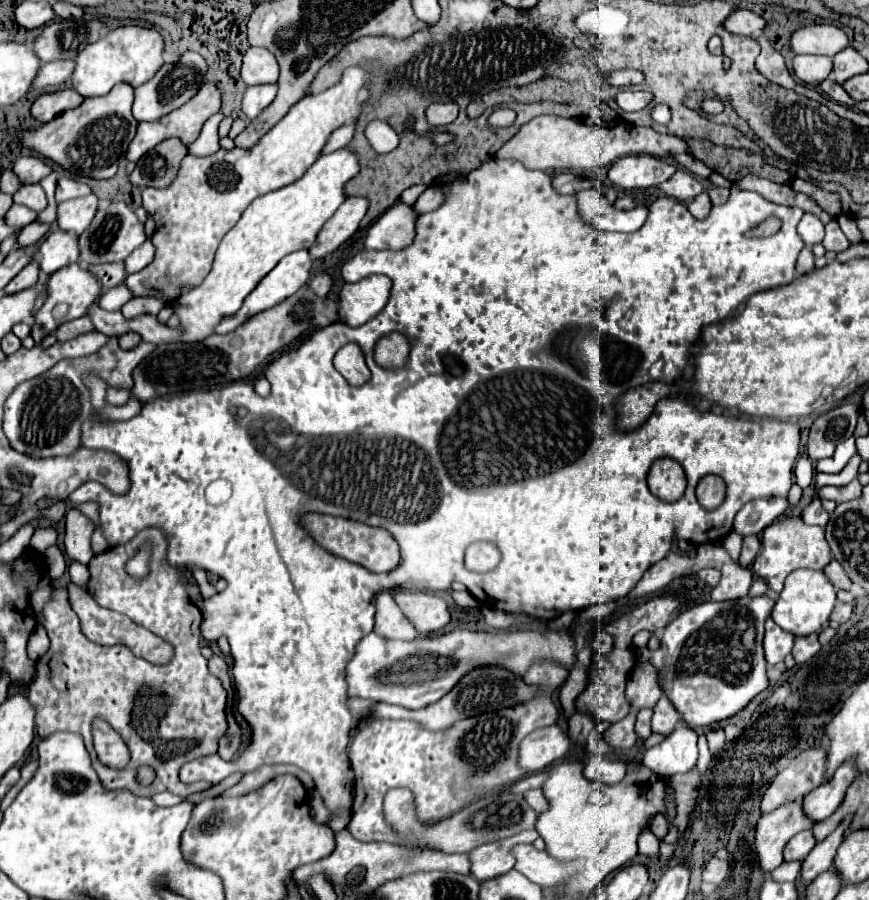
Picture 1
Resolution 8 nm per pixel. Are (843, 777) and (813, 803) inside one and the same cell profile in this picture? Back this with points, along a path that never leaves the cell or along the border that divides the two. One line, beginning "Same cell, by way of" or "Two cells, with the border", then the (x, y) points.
Same cell, by way of (827, 802)

